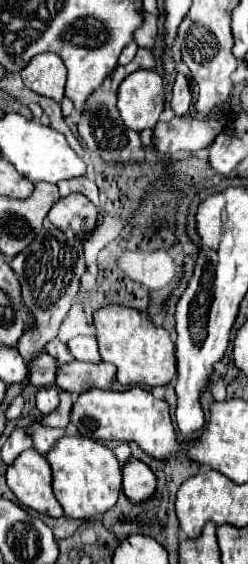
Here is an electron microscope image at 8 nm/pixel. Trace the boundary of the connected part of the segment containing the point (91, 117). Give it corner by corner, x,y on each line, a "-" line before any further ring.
139,49
135,59
129,63
129,65
117,65
107,77
105,81
101,83
101,87
97,87
97,91
93,91
91,99
87,99
85,103
85,111
81,113
79,121
77,121
77,133
81,137
81,141
87,145
87,149
99,153
101,159
105,161
119,161
119,163
125,163
125,161
131,161
131,151
139,149
141,147
141,141
139,141
139,133
137,131
131,131
129,127
125,127
121,123
121,117
119,117
119,111
117,111
117,87
119,83
133,71
137,69
153,69
155,67
155,59
153,59
153,53
149,49

